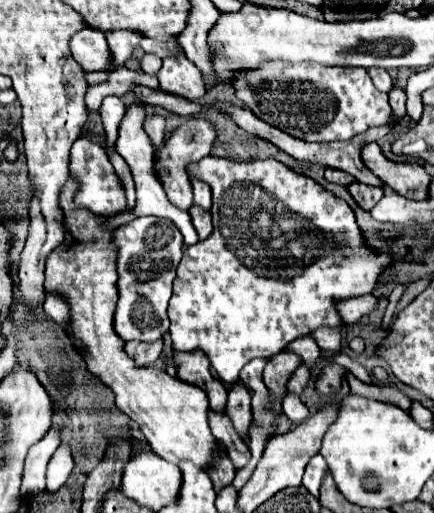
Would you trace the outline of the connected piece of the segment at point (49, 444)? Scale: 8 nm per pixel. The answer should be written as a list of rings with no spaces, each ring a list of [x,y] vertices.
[[[62,425],[50,427],[48,433],[28,451],[22,477],[22,495],[34,495],[46,489],[46,465],[62,443]]]

